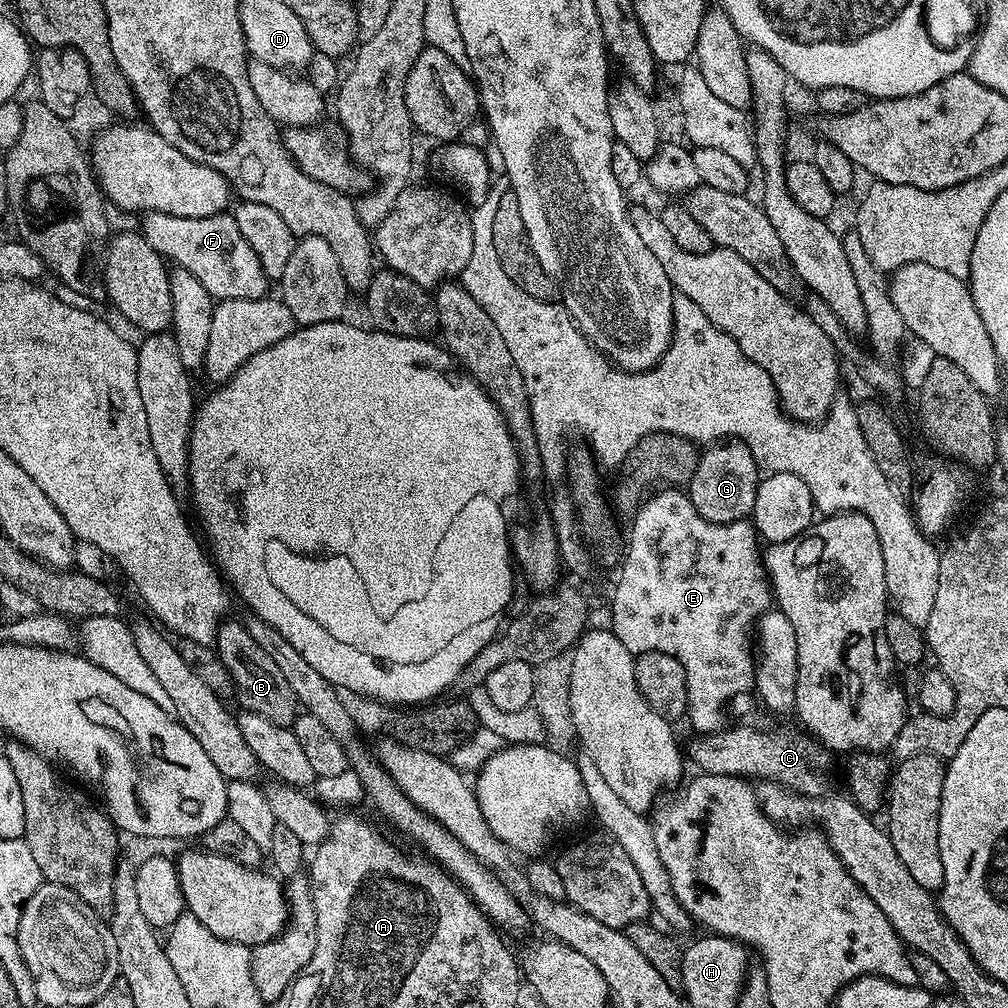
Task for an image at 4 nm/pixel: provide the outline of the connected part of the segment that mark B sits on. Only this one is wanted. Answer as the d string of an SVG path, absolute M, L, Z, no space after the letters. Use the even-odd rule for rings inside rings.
M225 619L216 632L214 647L216 655L222 658L226 670L230 670L232 675L232 681L236 687L235 703L240 703L239 707L243 711L258 714L262 718L266 718L266 722L274 722L279 728L292 728L298 715L298 701L294 690L290 690L290 682L286 682L282 670L278 670L278 662L274 662L274 658L270 658L270 654L266 654L266 650L262 650L262 646L258 646L258 642L254 642L254 638L250 638L247 627L241 621L239 624L236 620Z

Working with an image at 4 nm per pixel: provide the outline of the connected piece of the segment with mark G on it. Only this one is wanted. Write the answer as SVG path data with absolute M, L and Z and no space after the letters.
M725 438L709 443L701 451L698 470L694 470L694 478L687 484L686 491L704 518L715 524L729 524L751 517L761 476L761 469L748 445L741 440Z

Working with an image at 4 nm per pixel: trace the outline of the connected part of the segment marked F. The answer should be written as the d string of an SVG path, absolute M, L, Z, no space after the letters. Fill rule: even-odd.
M149 212L143 217L144 228L142 234L150 246L162 257L170 258L173 265L190 270L206 286L213 301L222 300L263 300L269 295L270 281L267 274L262 270L262 262L258 262L258 254L250 247L250 242L242 238L238 230L238 222L235 215L221 214L219 216L207 216L206 218L182 218L171 216L161 212Z

